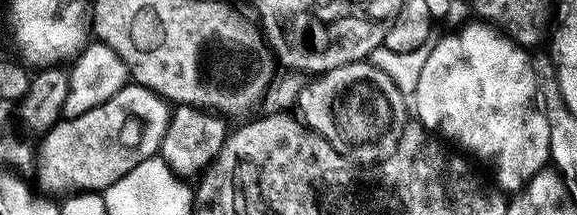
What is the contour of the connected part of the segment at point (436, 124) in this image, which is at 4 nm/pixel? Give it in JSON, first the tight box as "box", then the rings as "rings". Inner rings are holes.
{"box":[411,23,550,194],"rings":[[[480,23],[469,24],[462,32],[453,32],[429,48],[427,62],[419,66],[417,93],[411,100],[422,128],[438,128],[447,139],[470,148],[483,160],[490,160],[497,171],[496,185],[506,194],[516,194],[532,181],[529,179],[544,164],[550,163],[549,123],[535,99],[539,76],[533,73],[533,64],[525,53],[528,51],[492,23]]]}

